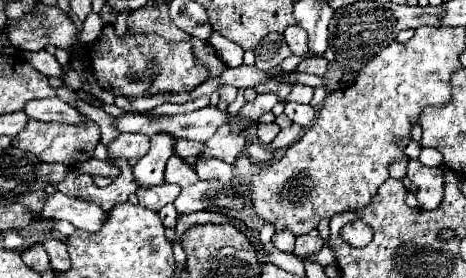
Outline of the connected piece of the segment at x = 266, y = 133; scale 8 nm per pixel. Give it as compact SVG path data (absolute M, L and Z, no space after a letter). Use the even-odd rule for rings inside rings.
M275 122L273 124L259 124L257 126L257 136L259 136L261 144L269 144L277 134L279 134L279 126Z

